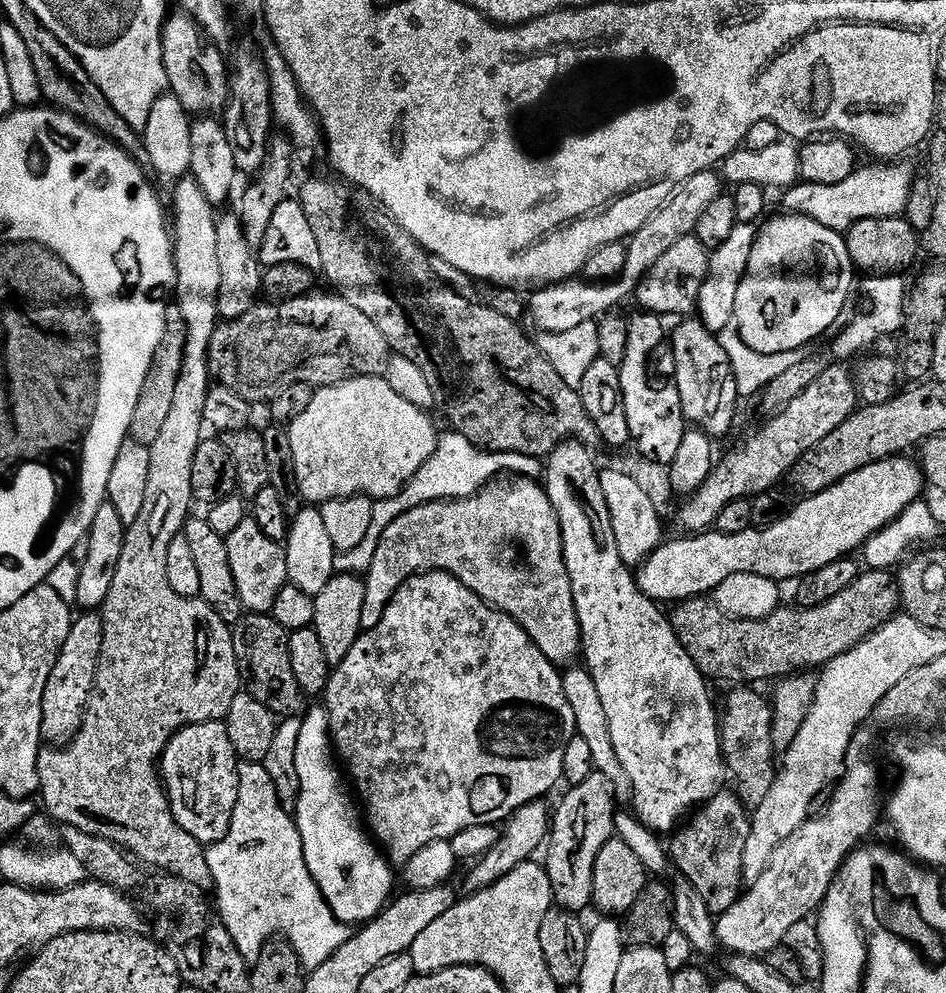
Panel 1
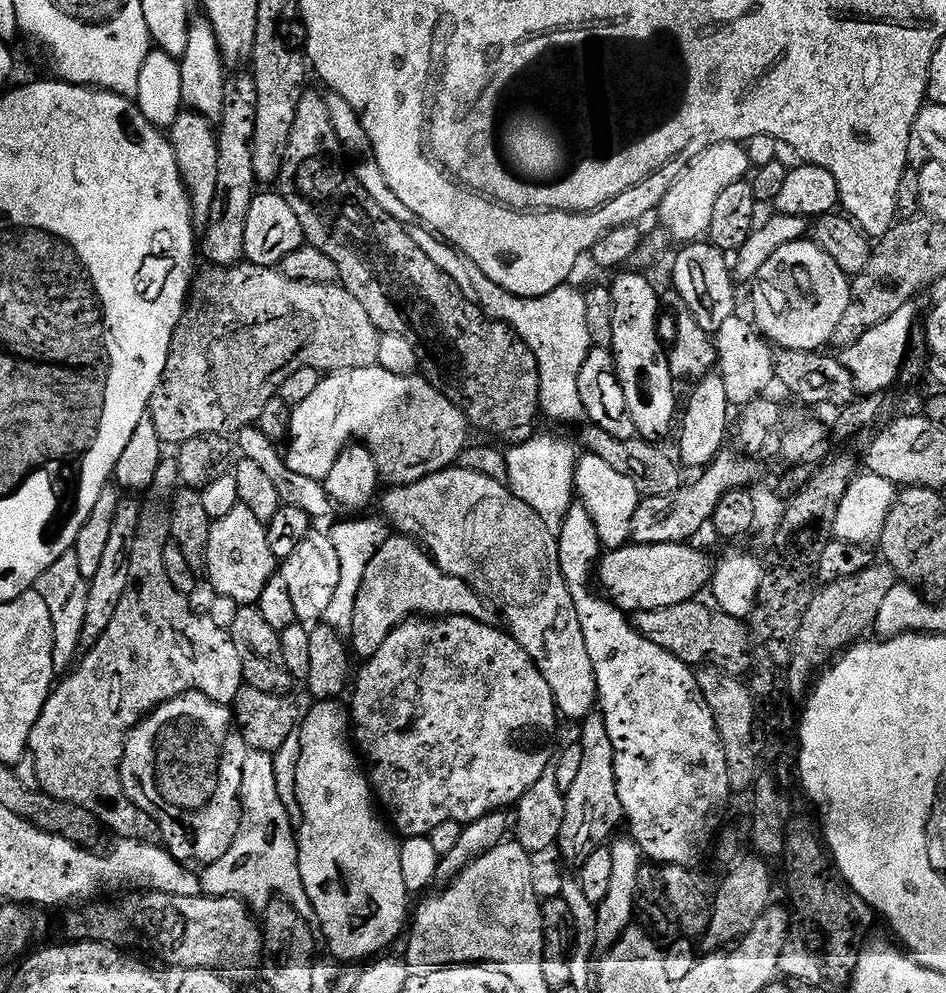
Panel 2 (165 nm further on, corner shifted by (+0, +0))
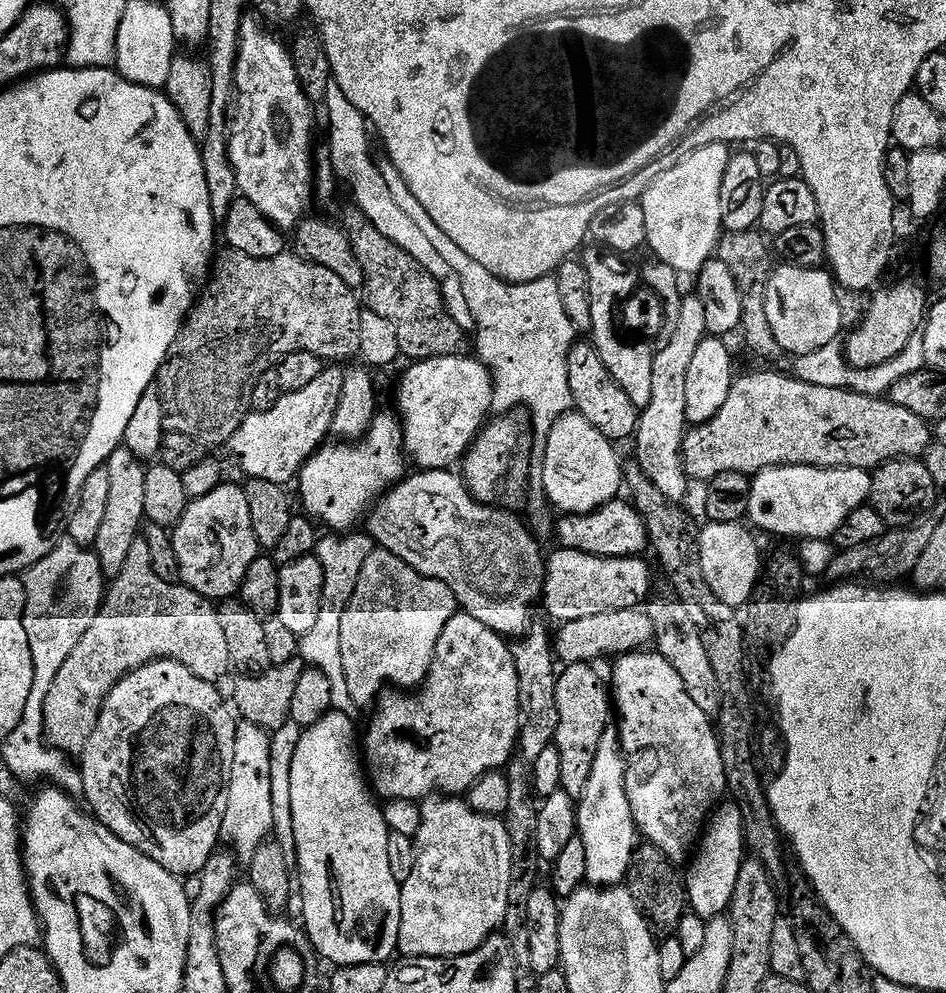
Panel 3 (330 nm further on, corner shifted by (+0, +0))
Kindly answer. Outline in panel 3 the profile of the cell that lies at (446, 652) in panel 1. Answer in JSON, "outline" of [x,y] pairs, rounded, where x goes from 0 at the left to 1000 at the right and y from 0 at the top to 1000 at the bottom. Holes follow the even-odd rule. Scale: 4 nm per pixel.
{"outline":[[[488,614],[483,615],[482,620],[476,622],[476,626],[471,626],[471,634],[467,634],[467,642],[463,642],[463,651],[459,655],[457,670],[443,696],[439,699],[432,699],[427,695],[407,696],[401,702],[393,719],[393,726],[389,729],[389,738],[386,741],[384,738],[383,741],[383,765],[387,770],[387,780],[392,793],[403,807],[433,806],[447,808],[460,803],[462,800],[468,800],[474,804],[489,803],[501,792],[501,788],[514,780],[515,777],[527,777],[536,774],[537,764],[540,763],[541,756],[544,755],[545,749],[548,750],[550,745],[552,706],[548,695],[548,675],[543,671],[543,663],[541,662],[538,646],[530,640],[527,636],[518,634],[518,630],[505,626],[505,622],[494,620]]]}

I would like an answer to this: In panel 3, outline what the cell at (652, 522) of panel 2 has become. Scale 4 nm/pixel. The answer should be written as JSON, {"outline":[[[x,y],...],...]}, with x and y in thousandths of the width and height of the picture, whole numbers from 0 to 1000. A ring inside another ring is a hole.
{"outline":[[[660,502],[646,504],[632,514],[621,518],[597,519],[589,527],[586,540],[589,545],[592,543],[591,551],[636,562],[675,561],[681,558],[681,555],[685,556],[687,552],[684,530],[679,518],[668,506],[663,503],[660,505]]]}

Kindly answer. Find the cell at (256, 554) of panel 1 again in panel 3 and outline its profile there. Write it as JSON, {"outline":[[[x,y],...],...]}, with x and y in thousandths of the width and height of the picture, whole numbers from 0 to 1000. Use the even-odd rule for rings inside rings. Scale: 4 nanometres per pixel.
{"outline":[[[234,485],[229,491],[222,493],[222,497],[203,504],[180,536],[184,558],[188,561],[190,584],[198,592],[204,592],[208,598],[225,606],[244,605],[253,597],[256,582],[260,582],[260,574],[264,574],[264,566],[268,566],[268,562],[277,556],[268,538],[268,526],[264,526],[264,506],[260,506],[257,490],[253,486],[241,486]]]}

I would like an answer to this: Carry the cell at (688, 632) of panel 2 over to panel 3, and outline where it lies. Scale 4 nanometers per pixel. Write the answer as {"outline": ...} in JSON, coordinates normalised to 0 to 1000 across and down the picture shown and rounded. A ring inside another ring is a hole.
{"outline":[[[680,611],[641,614],[641,618],[624,618],[621,622],[595,625],[586,636],[586,661],[593,670],[624,669],[642,661],[654,663],[666,657],[675,657],[690,648],[693,635]]]}

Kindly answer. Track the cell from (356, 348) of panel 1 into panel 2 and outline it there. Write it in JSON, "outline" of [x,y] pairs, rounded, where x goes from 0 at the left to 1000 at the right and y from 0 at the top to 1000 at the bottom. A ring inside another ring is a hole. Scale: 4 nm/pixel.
{"outline":[[[261,264],[244,268],[220,266],[216,268],[212,274],[210,271],[210,274],[204,279],[203,288],[200,291],[198,308],[192,316],[192,320],[186,325],[186,334],[182,338],[182,347],[178,353],[178,364],[172,371],[167,387],[163,389],[163,393],[156,402],[155,418],[163,425],[163,433],[165,433],[169,441],[170,448],[173,449],[178,449],[178,447],[189,449],[196,447],[201,441],[233,437],[236,431],[253,433],[263,425],[271,425],[273,423],[276,410],[273,406],[276,402],[275,394],[278,393],[279,386],[291,375],[297,374],[296,376],[299,376],[301,373],[308,372],[312,367],[319,371],[331,371],[340,377],[365,375],[371,371],[391,371],[397,367],[402,339],[403,335],[397,333],[395,324],[391,324],[391,316],[387,314],[387,311],[383,308],[383,304],[378,304],[378,300],[374,300],[374,296],[367,294],[358,285],[333,286],[332,284],[311,284],[298,277],[292,270],[278,270],[272,266]]]}

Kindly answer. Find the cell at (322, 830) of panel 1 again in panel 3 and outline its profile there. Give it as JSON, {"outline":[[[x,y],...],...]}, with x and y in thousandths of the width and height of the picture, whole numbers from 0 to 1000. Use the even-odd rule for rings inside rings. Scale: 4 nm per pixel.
{"outline":[[[354,715],[346,717],[332,731],[320,734],[317,738],[315,755],[311,755],[311,771],[307,771],[307,816],[311,820],[311,848],[313,849],[312,873],[315,875],[315,898],[321,901],[321,927],[319,934],[326,941],[326,947],[334,954],[335,964],[351,967],[356,973],[365,971],[405,971],[420,962],[421,937],[425,928],[425,904],[423,903],[423,890],[412,877],[412,844],[410,829],[406,823],[406,815],[400,809],[391,787],[387,780],[386,770],[383,768],[383,757],[378,752],[378,737],[372,730],[373,722],[367,717]]]}

